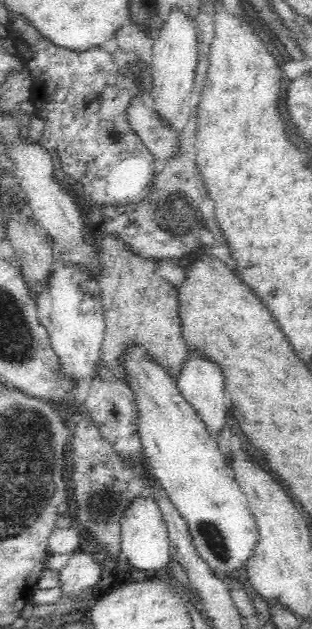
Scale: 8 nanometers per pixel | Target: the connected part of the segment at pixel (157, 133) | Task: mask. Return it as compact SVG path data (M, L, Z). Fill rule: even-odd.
M141 97L130 101L128 123L146 148L163 165L180 157L180 131L164 123L156 111L147 108Z

